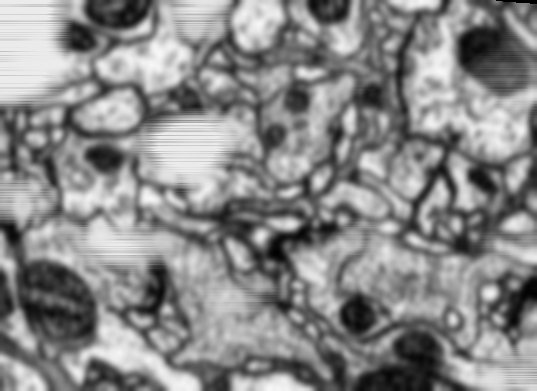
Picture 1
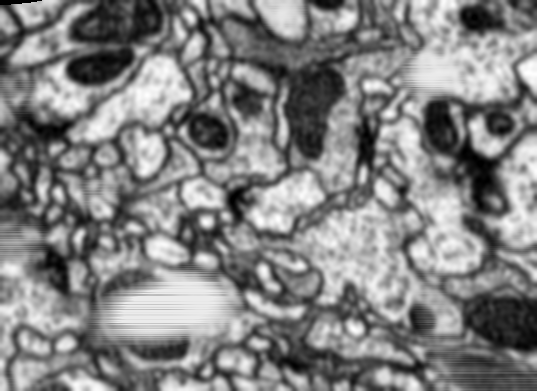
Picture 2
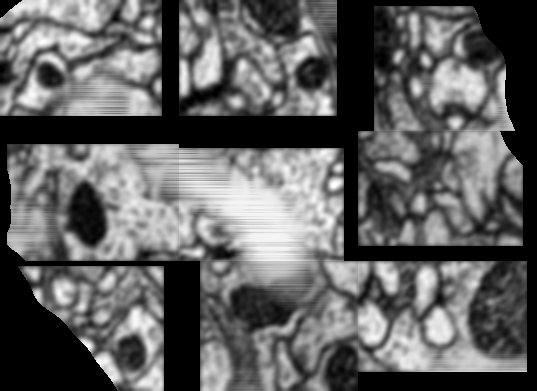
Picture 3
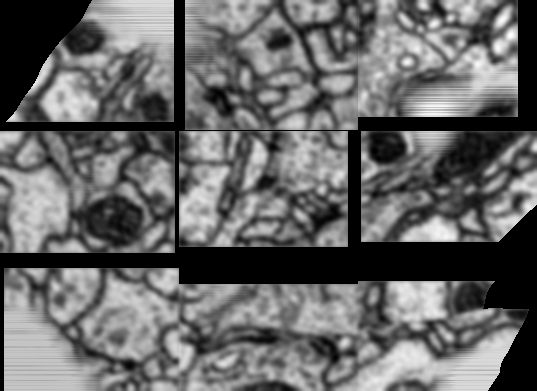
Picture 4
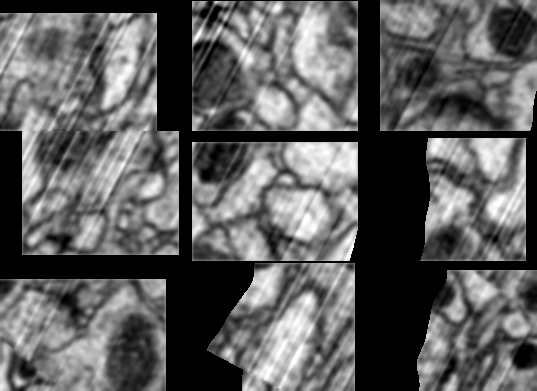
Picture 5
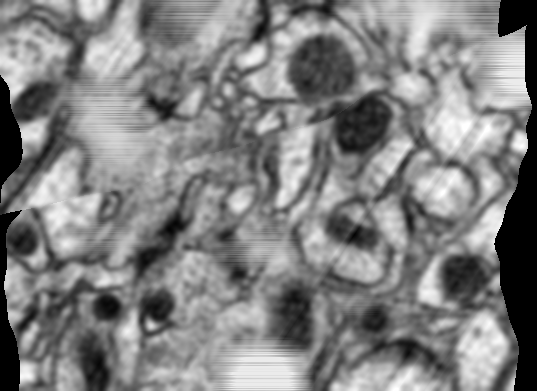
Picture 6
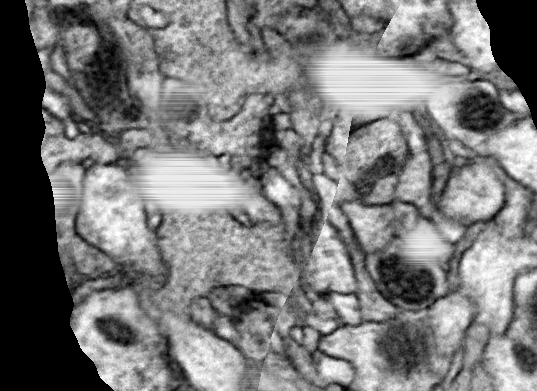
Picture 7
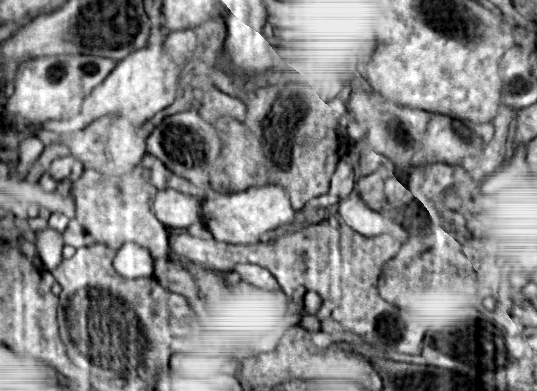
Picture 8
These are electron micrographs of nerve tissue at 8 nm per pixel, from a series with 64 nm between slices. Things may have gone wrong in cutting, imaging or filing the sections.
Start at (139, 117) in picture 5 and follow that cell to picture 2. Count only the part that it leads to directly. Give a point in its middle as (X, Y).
(255, 158)

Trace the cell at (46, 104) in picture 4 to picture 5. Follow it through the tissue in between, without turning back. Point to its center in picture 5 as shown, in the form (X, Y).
(301, 214)

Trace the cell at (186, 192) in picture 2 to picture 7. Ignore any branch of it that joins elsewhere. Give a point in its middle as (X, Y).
(346, 306)

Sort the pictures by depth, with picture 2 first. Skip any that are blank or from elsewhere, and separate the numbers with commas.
2, 3, 8, 4, 1, 7, 6, 5

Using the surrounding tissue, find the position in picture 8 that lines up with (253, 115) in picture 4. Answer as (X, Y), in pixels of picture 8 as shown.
(352, 184)

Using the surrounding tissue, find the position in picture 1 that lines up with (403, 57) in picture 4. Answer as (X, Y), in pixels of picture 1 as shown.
(455, 308)

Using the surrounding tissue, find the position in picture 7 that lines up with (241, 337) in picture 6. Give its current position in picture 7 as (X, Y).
(256, 57)

